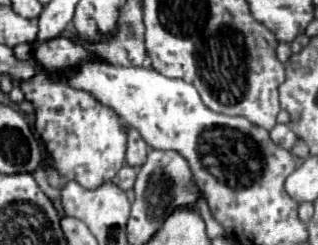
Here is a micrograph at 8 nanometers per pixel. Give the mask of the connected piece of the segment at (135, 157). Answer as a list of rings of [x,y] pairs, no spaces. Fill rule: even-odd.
[[[129,129],[129,145],[127,145],[127,163],[133,167],[139,167],[145,163],[147,157],[147,143],[139,135],[137,129]]]

